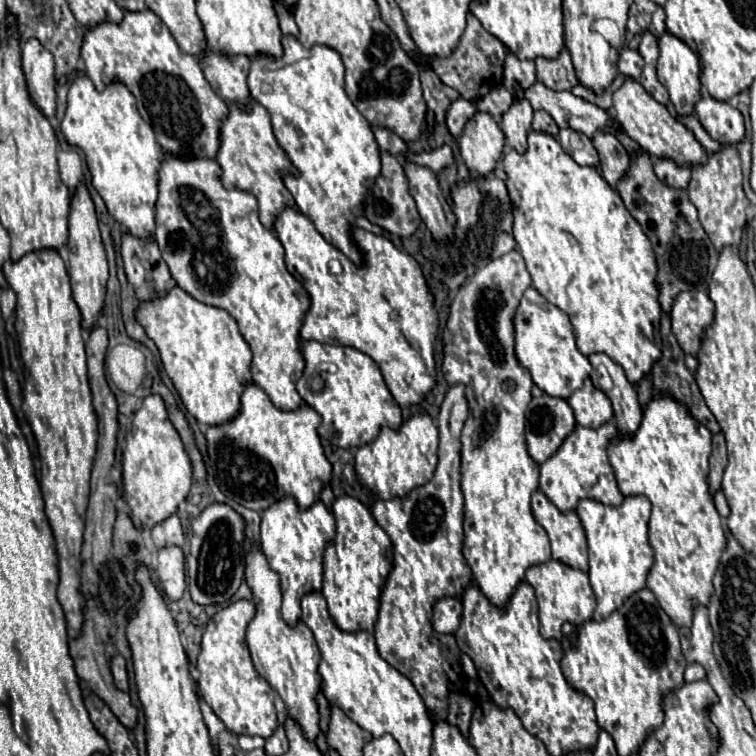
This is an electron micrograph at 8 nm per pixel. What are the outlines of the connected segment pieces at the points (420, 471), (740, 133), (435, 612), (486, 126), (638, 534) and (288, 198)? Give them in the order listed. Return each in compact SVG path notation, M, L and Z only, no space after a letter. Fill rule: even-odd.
M426 411L410 415L398 429L382 427L372 443L366 443L356 453L356 473L364 487L382 499L404 497L414 487L428 483L436 469L438 429Z
M702 89L700 99L694 103L694 113L708 135L720 143L736 145L744 137L744 119L738 109L728 103L720 103Z
M444 597L434 603L432 609L432 627L438 633L454 633L460 623L462 603L456 597Z
M476 111L466 123L458 147L468 169L474 169L480 175L490 175L504 149L504 133L490 113Z
M628 495L620 505L612 507L594 499L582 499L576 513L588 537L588 575L596 595L594 621L602 621L614 609L618 609L624 599L646 587L646 575L654 563L652 547L648 543L650 501L644 495Z
M248 99L246 105L254 109L246 111L242 109L240 103L230 103L228 115L220 125L220 149L216 155L216 161L222 169L220 181L226 189L236 187L252 193L258 199L258 213L260 213L262 225L272 229L276 215L284 207L296 207L290 191L284 187L284 181L282 181L282 171L290 171L292 165L284 155L284 151L280 151L280 145L276 143L268 111L264 111L264 107L260 107L252 99Z

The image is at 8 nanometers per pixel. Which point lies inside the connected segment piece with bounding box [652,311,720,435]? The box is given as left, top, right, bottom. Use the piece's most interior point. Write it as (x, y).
(671, 376)

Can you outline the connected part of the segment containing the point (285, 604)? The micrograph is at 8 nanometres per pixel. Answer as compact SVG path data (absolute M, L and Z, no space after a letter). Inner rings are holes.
M282 497L274 505L262 511L260 523L260 541L262 551L268 557L270 567L280 575L282 583L282 615L294 625L300 617L300 599L308 591L320 591L322 587L322 555L324 545L336 533L336 521L332 519L332 511L318 499L312 507L302 511L294 497Z

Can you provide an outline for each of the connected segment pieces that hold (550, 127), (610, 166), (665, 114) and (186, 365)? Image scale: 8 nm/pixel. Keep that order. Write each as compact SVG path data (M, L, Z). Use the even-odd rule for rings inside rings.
M538 109L538 111L534 111L534 123L532 123L532 127L536 129L536 131L544 131L544 133L550 133L550 135L558 135L558 125L556 125L556 121L550 117L550 113L548 111L544 111L544 109Z
M596 131L596 135L592 135L592 143L600 155L602 177L614 187L616 181L626 173L630 155L624 145L616 139L616 135L608 131Z
M628 77L620 85L620 89L614 91L612 107L614 107L614 117L624 129L624 133L630 139L634 139L652 157L668 157L682 165L694 165L706 161L706 149L694 139L694 135L682 123L678 123L670 115L670 111L662 103L652 99L636 79Z
M174 285L166 295L138 301L136 321L156 343L168 377L172 379L184 407L198 423L220 425L238 413L242 383L252 379L252 351L228 311L208 307Z

